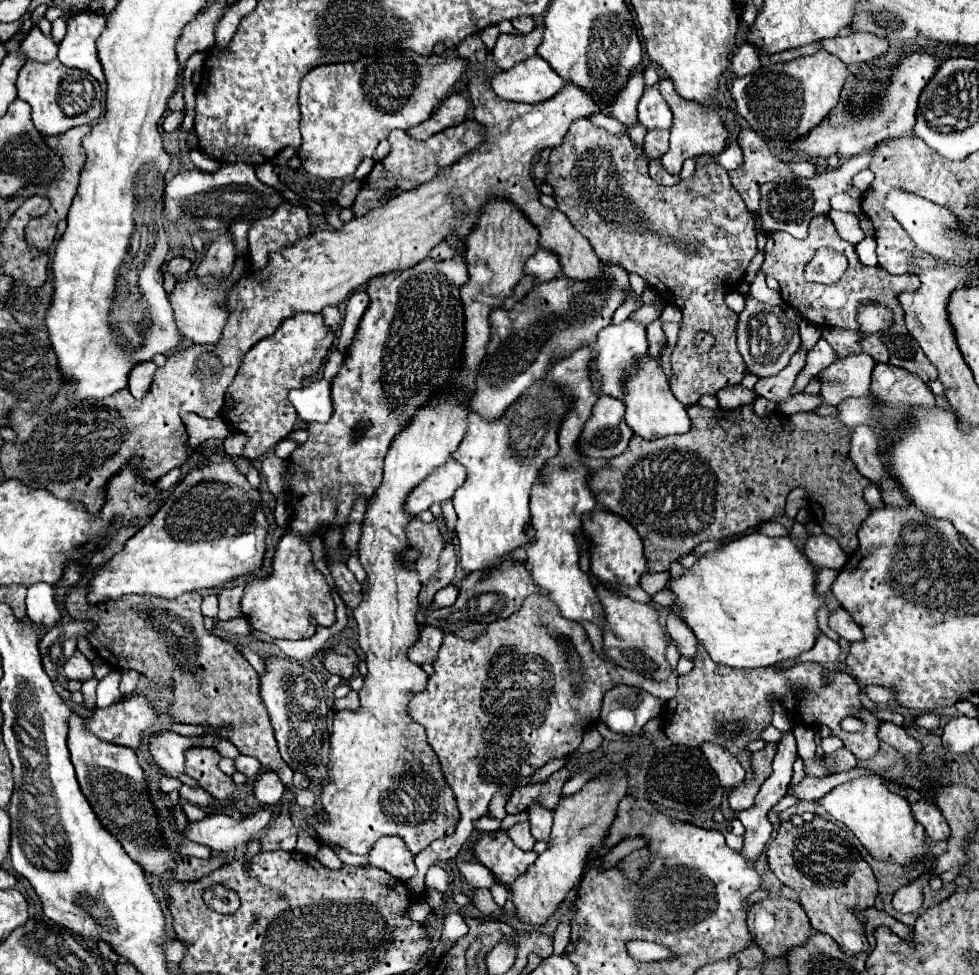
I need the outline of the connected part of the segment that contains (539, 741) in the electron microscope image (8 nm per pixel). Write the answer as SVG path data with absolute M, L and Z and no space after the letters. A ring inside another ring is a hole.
M540 594L528 596L518 612L514 612L506 620L496 620L488 624L484 634L480 634L474 640L462 640L454 634L446 634L432 666L434 666L434 674L428 678L426 688L418 692L414 700L408 702L408 714L414 722L422 724L426 730L428 744L436 752L444 778L456 794L460 822L452 836L446 836L442 842L432 842L428 848L424 848L416 856L416 868L418 868L416 876L404 882L404 886L410 888L414 894L424 894L426 890L426 886L422 884L424 874L434 862L452 860L458 856L462 844L470 838L474 830L474 820L488 814L488 804L496 790L512 788L516 782L516 780L510 780L512 776L526 778L534 770L542 768L548 760L568 756L580 746L584 730L590 724L598 722L600 706L606 690L614 688L616 684L630 684L650 692L656 698L670 700L674 698L678 688L676 674L672 674L666 682L654 682L642 674L630 672L618 664L602 660L592 650L592 644L584 628L578 622L572 622L560 616L560 610L556 608L556 604L548 596L540 596ZM560 640L566 640L570 648L576 650L582 664L582 676L580 676L582 680L578 680L576 690L568 668L568 656L558 644Z

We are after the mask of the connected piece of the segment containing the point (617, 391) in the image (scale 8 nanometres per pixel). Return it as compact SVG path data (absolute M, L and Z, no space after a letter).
M630 318L624 320L622 324L618 324L618 326L606 326L598 332L598 338L592 344L592 348L598 354L598 358L596 358L596 364L598 364L596 376L602 380L602 392L608 394L608 396L614 396L614 398L624 398L622 388L620 388L620 380L622 380L622 374L634 372L636 356L640 356L648 350L646 326L640 324L640 322L634 322Z

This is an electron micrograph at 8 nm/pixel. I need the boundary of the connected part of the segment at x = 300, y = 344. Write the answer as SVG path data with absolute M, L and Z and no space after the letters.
M298 314L286 318L270 338L264 338L250 348L234 382L226 390L224 406L220 410L220 416L232 430L248 438L242 456L256 460L294 430L298 416L288 400L288 392L302 388L302 380L312 378L320 370L334 338L334 332L324 326L322 314Z

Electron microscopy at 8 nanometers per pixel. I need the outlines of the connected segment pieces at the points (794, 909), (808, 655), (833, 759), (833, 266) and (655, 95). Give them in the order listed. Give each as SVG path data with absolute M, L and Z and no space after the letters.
M764 898L764 900L756 902L748 910L746 926L748 926L754 942L760 946L760 950L768 958L776 958L776 956L788 952L790 948L804 944L804 940L810 936L810 920L804 912L804 908L798 902L784 900L784 898Z
M820 634L820 636L816 638L816 644L814 644L814 648L812 648L812 650L804 652L804 654L801 654L795 659L776 663L774 664L774 667L777 670L781 670L784 668L790 668L800 662L806 662L806 660L810 660L810 662L818 662L818 664L836 662L838 654L840 654L840 646L838 646L834 640L830 640L826 634Z
M842 748L830 756L824 756L824 762L832 772L844 772L844 770L852 770L856 766L854 754L846 748Z
M818 250L814 258L806 264L806 280L820 282L820 284L832 284L838 282L844 274L848 262L842 254L834 250Z
M658 84L648 86L638 102L638 120L650 128L670 128L672 126L672 112L666 104L664 96L660 94Z

